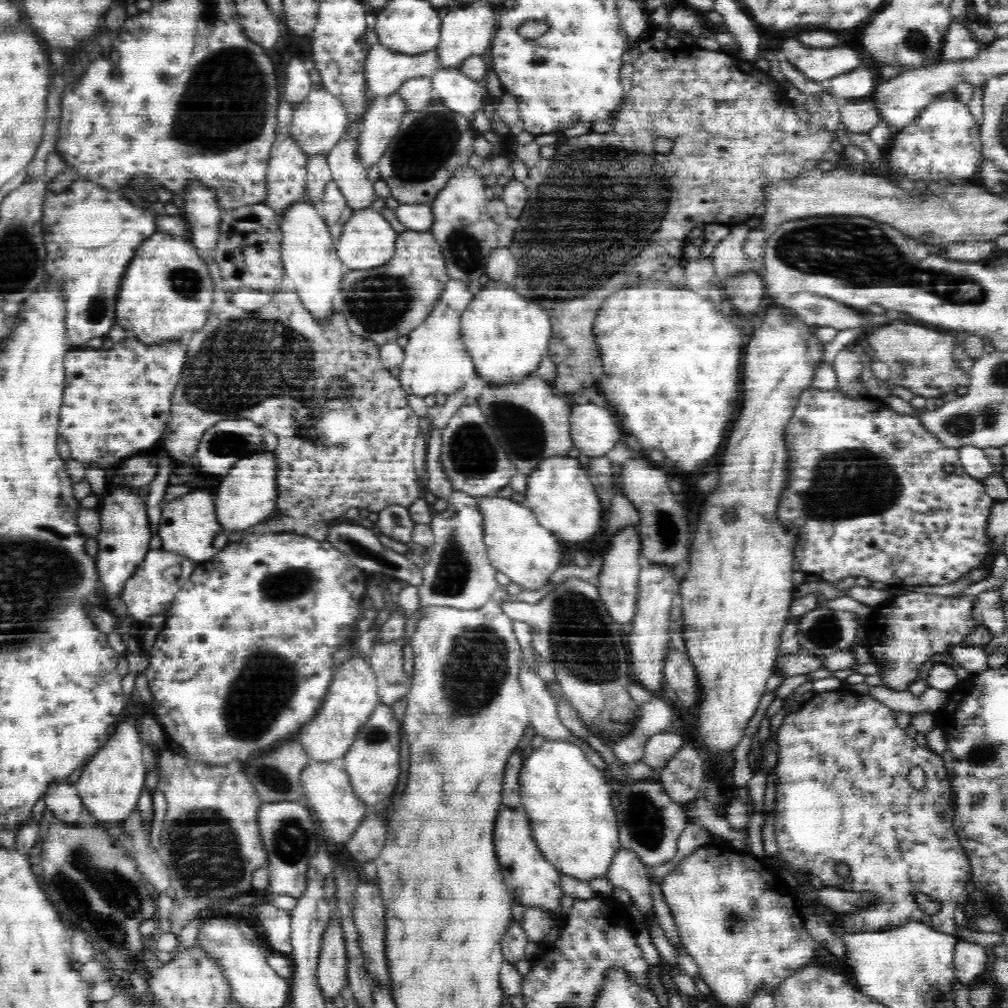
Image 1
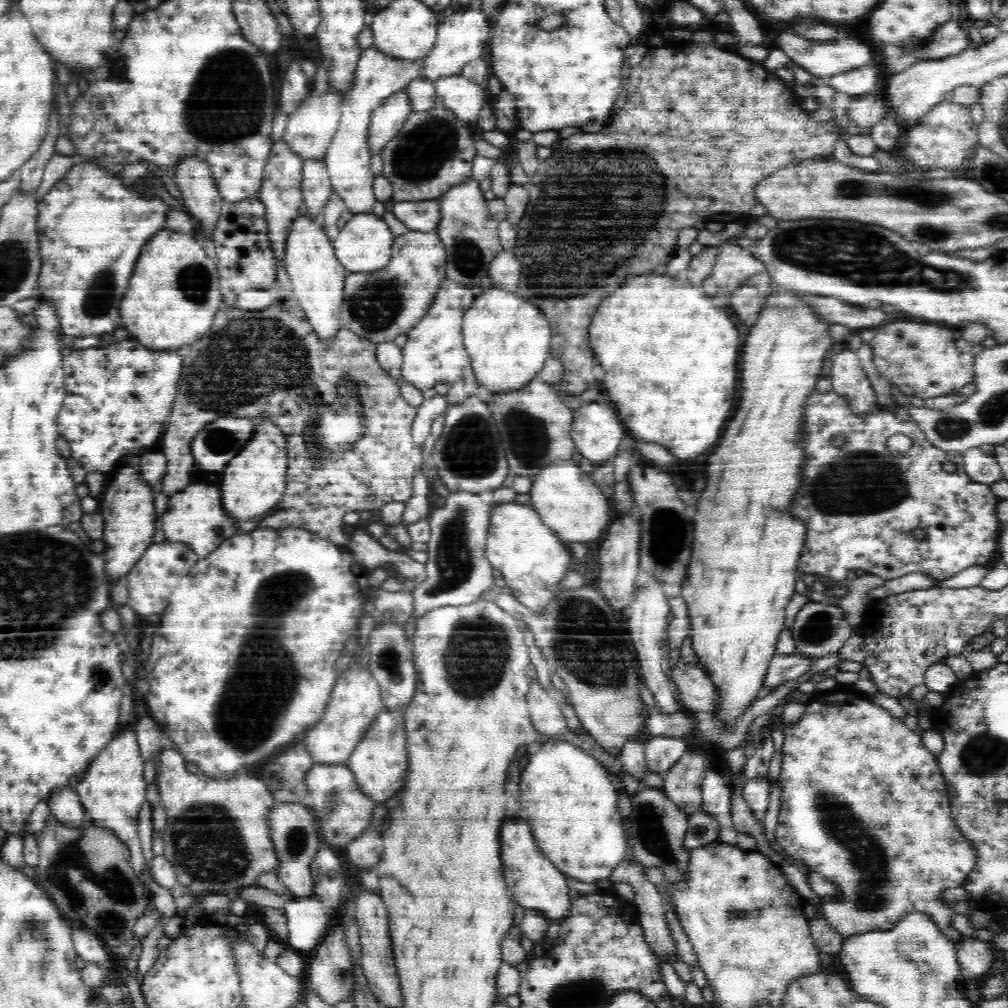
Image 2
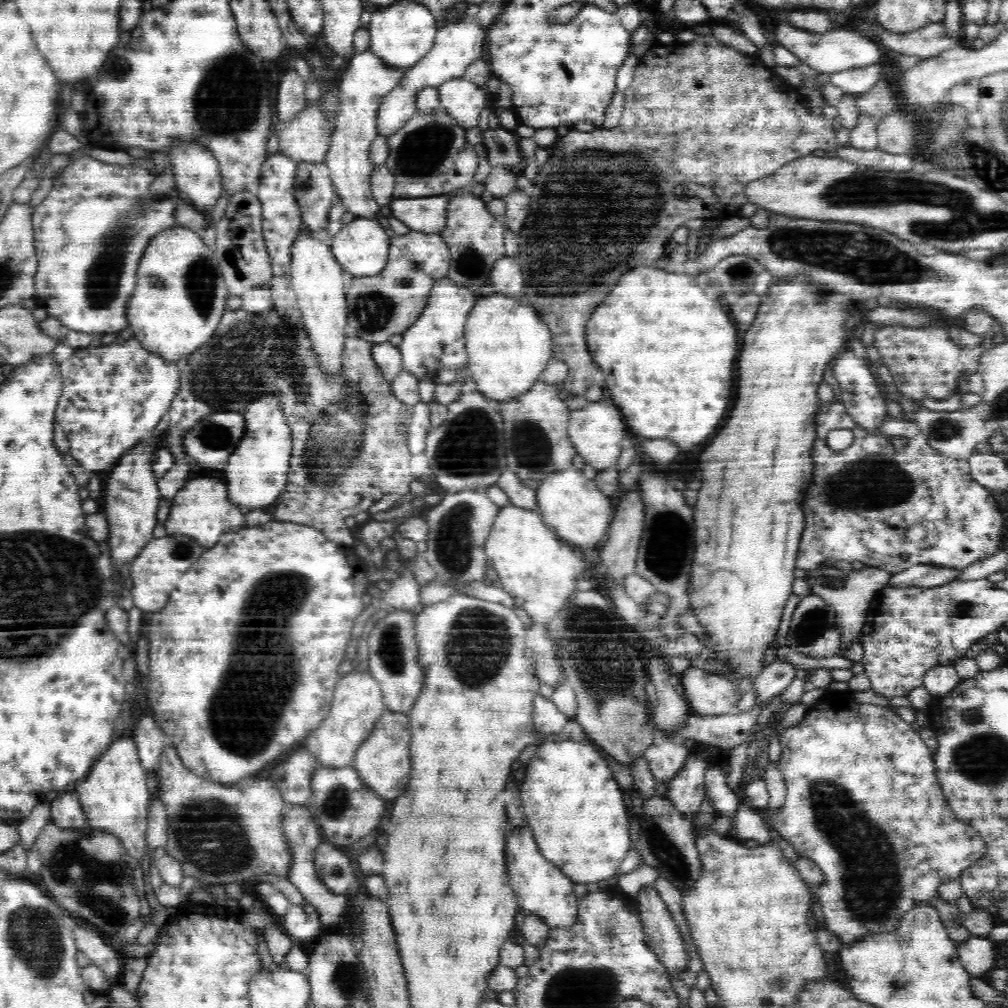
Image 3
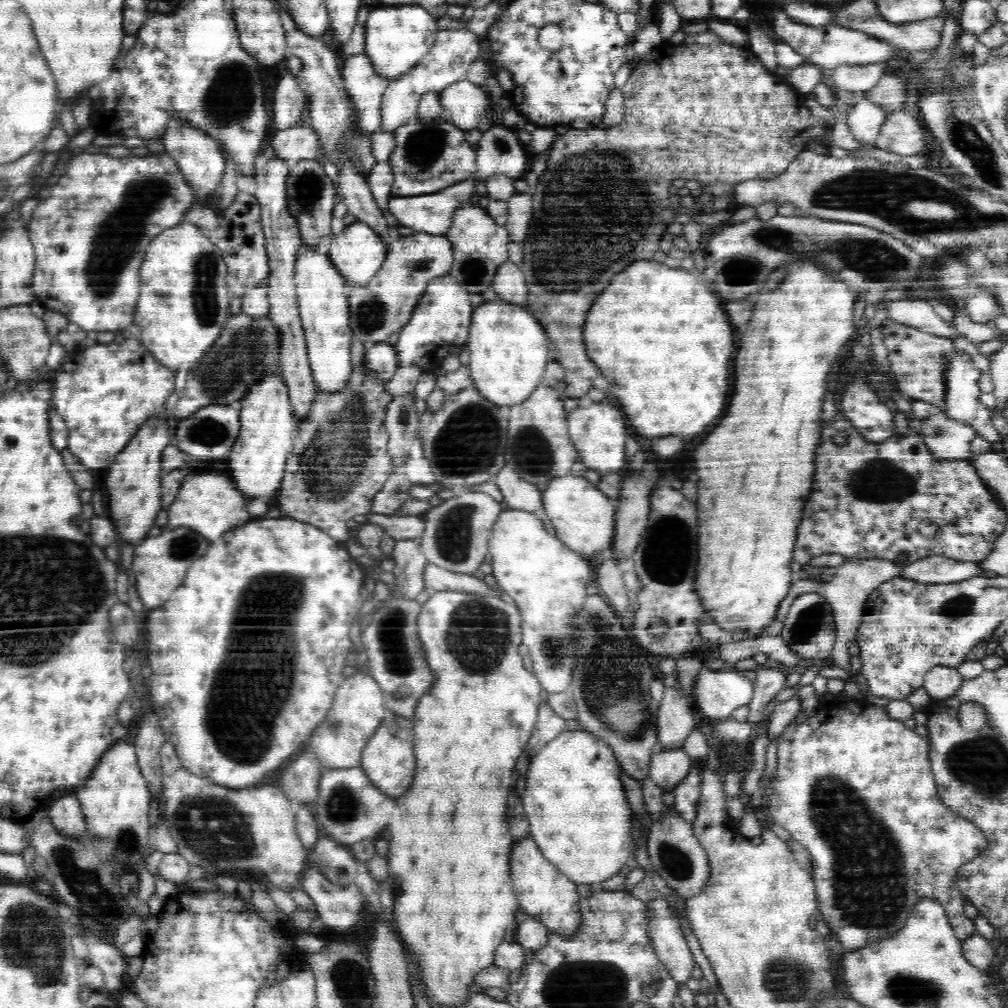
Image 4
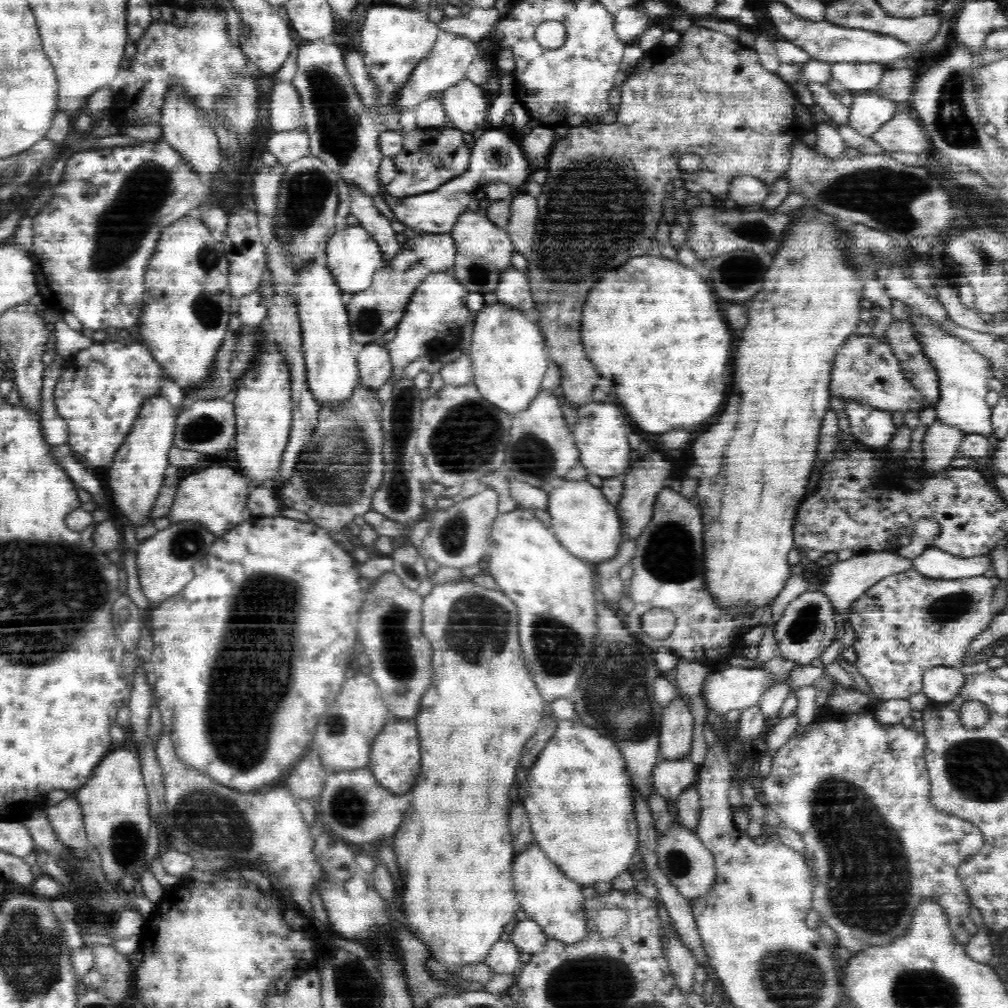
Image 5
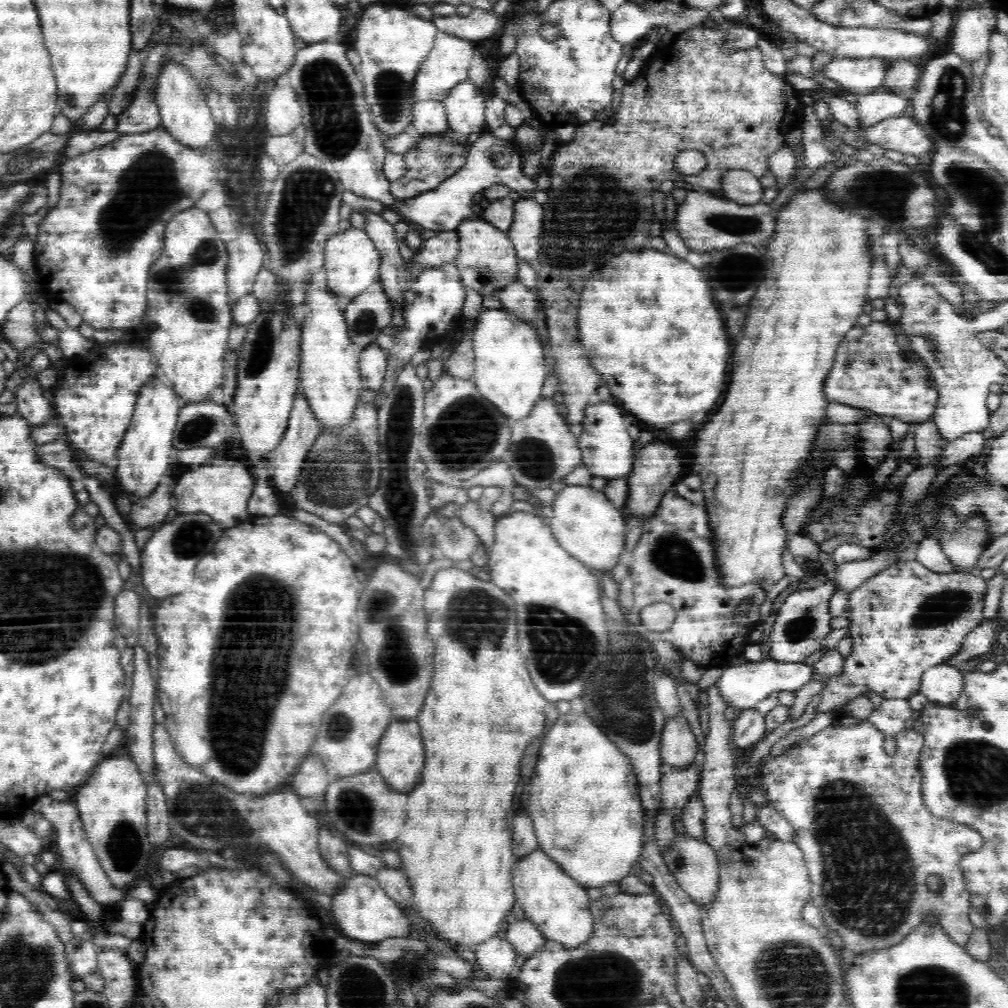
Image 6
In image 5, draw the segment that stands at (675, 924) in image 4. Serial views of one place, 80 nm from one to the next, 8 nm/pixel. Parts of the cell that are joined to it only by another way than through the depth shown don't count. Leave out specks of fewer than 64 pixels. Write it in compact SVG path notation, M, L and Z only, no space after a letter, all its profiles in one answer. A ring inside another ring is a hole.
M668 932L666 941L666 957L676 985L682 994L692 992L692 986L695 984L694 970L698 968L697 960L678 934Z

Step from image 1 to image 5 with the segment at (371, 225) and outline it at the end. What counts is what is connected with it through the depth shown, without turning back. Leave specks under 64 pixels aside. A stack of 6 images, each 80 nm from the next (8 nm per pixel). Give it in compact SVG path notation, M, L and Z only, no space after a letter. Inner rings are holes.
M362 225L349 226L344 230L336 231L330 237L326 249L323 261L332 273L332 278L336 279L336 286L340 287L342 292L356 294L365 291L371 285L376 271L385 264L378 243Z

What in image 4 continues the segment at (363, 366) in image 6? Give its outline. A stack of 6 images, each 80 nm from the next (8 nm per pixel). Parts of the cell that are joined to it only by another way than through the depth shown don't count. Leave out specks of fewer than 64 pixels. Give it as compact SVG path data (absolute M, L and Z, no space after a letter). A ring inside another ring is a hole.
M379 342L369 344L364 352L364 364L370 373L374 373L380 381L388 382L393 376L398 366L396 360L396 349L389 342Z

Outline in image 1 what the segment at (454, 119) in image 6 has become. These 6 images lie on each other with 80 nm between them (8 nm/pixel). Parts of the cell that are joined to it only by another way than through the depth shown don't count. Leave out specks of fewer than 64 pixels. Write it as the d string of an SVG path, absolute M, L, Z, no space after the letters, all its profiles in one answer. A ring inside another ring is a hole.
M440 67L431 81L437 100L468 119L483 109L488 100L484 83L468 77L456 67Z

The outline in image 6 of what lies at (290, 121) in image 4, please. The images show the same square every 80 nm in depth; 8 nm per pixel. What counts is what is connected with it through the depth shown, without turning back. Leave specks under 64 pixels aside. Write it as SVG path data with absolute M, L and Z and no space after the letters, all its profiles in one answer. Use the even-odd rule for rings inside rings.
M278 84L266 97L266 125L270 135L292 134L303 124L302 109L290 84Z

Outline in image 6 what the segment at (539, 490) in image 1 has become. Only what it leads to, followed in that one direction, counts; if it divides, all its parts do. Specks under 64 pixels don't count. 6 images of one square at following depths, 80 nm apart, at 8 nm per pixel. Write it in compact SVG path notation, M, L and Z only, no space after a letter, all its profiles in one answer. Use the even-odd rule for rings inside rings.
M591 485L568 486L556 492L551 503L552 517L546 521L552 534L569 555L590 567L594 572L611 570L618 563L620 552L625 548L626 528L622 510Z

